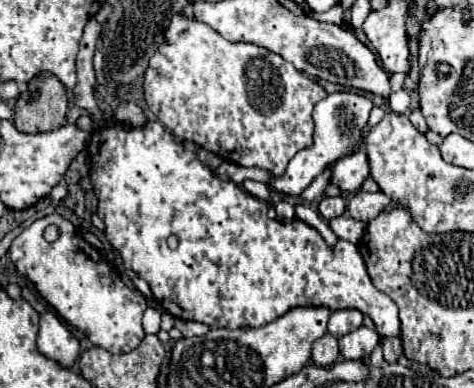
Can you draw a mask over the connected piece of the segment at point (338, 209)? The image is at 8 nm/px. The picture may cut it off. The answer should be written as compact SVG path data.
M324 196L322 200L320 200L320 216L322 218L326 218L326 220L332 220L332 218L336 218L336 216L342 216L344 214L344 208L346 208L346 202L344 202L344 198L328 198L328 196Z

